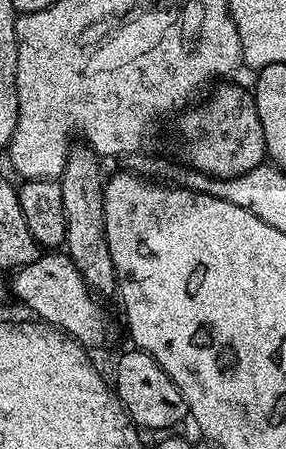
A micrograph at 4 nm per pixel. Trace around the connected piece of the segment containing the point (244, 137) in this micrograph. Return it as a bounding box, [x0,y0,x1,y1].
[181,83,267,177]

